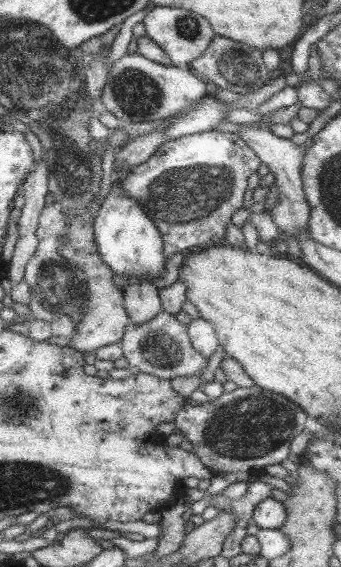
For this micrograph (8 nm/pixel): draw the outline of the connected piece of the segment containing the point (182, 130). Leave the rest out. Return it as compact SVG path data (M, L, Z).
M206 94L195 110L174 117L172 123L168 123L168 127L164 129L164 134L166 134L164 138L172 140L188 134L214 130L227 115L224 102Z

